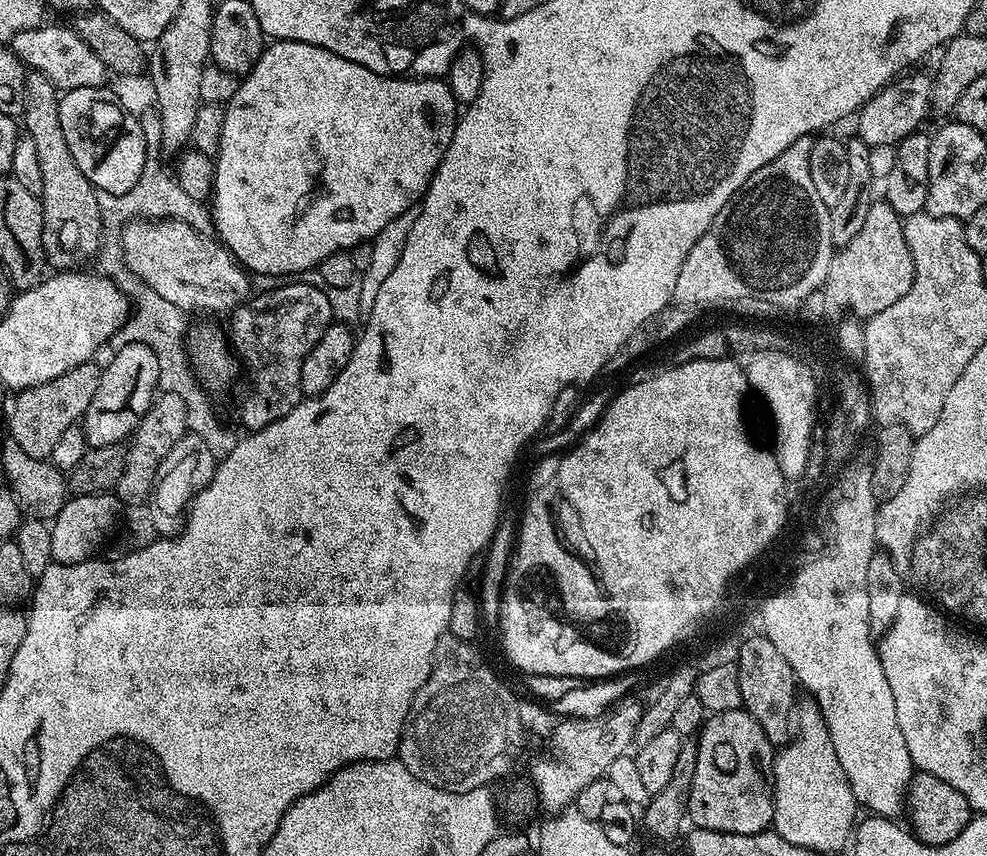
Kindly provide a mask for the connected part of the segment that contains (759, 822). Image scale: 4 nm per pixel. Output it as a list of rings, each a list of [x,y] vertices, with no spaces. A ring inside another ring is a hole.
[[[743,707],[709,715],[698,733],[697,762],[690,786],[687,819],[695,827],[730,834],[765,831],[774,818],[773,757],[762,726]]]

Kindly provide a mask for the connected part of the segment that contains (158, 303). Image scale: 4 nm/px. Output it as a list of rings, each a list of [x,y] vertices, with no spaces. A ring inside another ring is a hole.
[[[98,190],[95,194],[97,199],[100,220],[103,223],[102,245],[96,255],[98,262],[97,271],[99,275],[107,277],[117,289],[129,298],[134,309],[131,311],[128,320],[125,321],[115,335],[112,342],[115,347],[122,345],[144,345],[155,351],[158,358],[159,382],[157,387],[163,392],[178,394],[188,408],[187,426],[189,431],[205,442],[209,447],[210,454],[219,462],[234,450],[239,440],[239,435],[230,429],[220,426],[207,396],[202,392],[203,387],[192,371],[186,355],[185,340],[188,329],[188,321],[185,313],[172,302],[166,302],[159,297],[157,292],[150,289],[146,283],[138,279],[125,265],[123,243],[121,232],[125,224],[108,224],[108,200],[104,200],[109,192]]]

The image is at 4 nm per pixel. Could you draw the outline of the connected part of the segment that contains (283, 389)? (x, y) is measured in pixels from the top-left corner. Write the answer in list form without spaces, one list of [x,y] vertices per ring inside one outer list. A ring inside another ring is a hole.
[[[280,282],[277,283],[280,284],[277,288],[272,288],[261,296],[253,295],[230,316],[232,319],[230,344],[242,361],[243,371],[244,368],[248,371],[248,389],[245,390],[244,401],[240,404],[240,420],[248,432],[257,432],[286,418],[286,414],[290,414],[290,410],[297,408],[301,400],[305,399],[302,390],[302,362],[306,362],[306,354],[314,350],[314,342],[322,338],[322,334],[334,320],[332,304],[328,301],[329,293],[323,287],[315,283],[314,285],[292,283],[296,282]]]

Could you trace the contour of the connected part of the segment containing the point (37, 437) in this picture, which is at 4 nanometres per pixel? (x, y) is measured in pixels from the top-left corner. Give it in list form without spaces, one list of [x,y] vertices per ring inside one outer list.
[[[96,362],[79,364],[50,382],[17,391],[12,413],[8,416],[11,443],[19,446],[30,458],[48,460],[62,433],[83,421],[84,412],[90,406],[90,398],[94,398],[98,390],[101,371],[101,365],[96,365]]]

